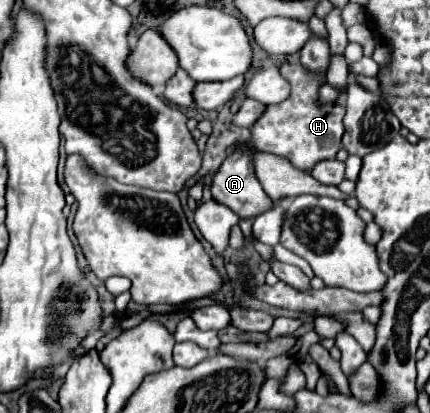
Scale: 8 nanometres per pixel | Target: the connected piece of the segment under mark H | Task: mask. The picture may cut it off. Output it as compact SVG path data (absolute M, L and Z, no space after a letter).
M282 66L282 76L290 82L292 94L288 100L280 104L272 104L266 108L262 118L252 126L252 144L260 152L270 152L290 160L300 170L312 170L314 164L334 158L336 152L342 148L342 118L344 106L342 104L326 104L318 106L318 88L322 86L322 76L314 76L306 72L302 66Z

